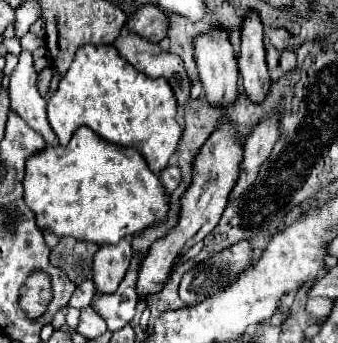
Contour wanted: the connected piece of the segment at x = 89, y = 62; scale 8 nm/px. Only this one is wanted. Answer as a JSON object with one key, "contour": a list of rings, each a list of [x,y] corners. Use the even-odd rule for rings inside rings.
{"contour":[[[83,45],[77,49],[75,59],[59,81],[57,91],[47,103],[47,119],[65,147],[71,135],[81,127],[91,127],[99,137],[135,147],[147,159],[153,173],[161,173],[177,149],[181,139],[181,125],[175,119],[177,99],[165,79],[151,79],[143,71],[129,65],[113,45]]]}

